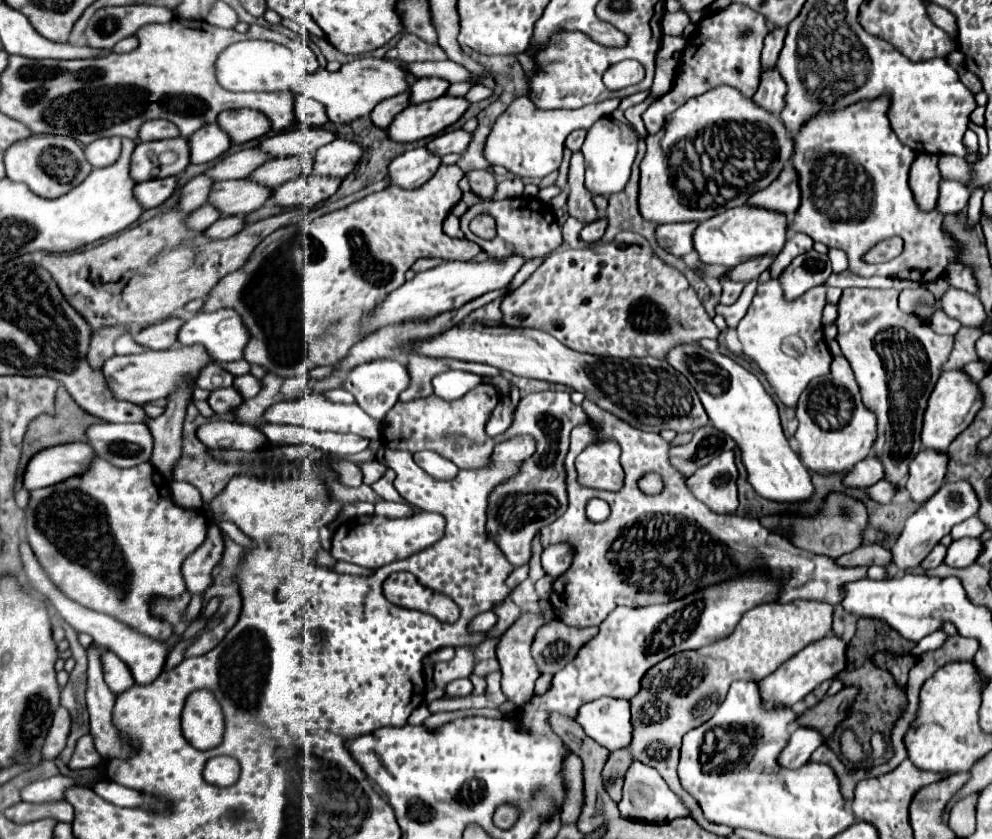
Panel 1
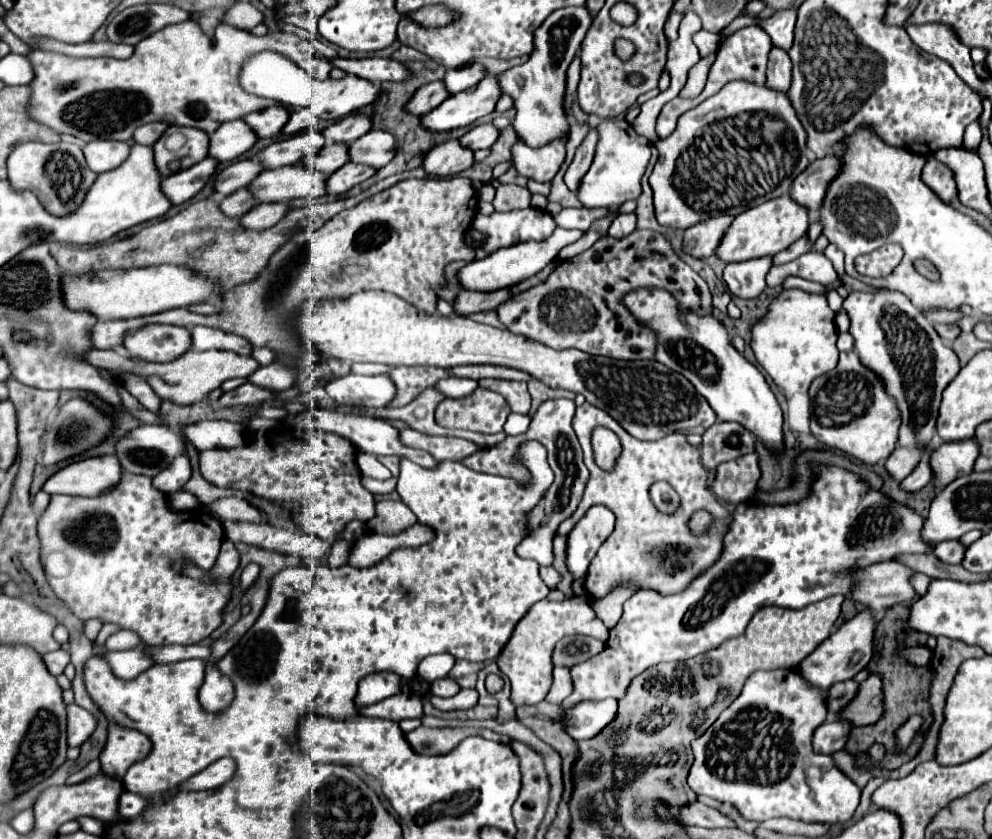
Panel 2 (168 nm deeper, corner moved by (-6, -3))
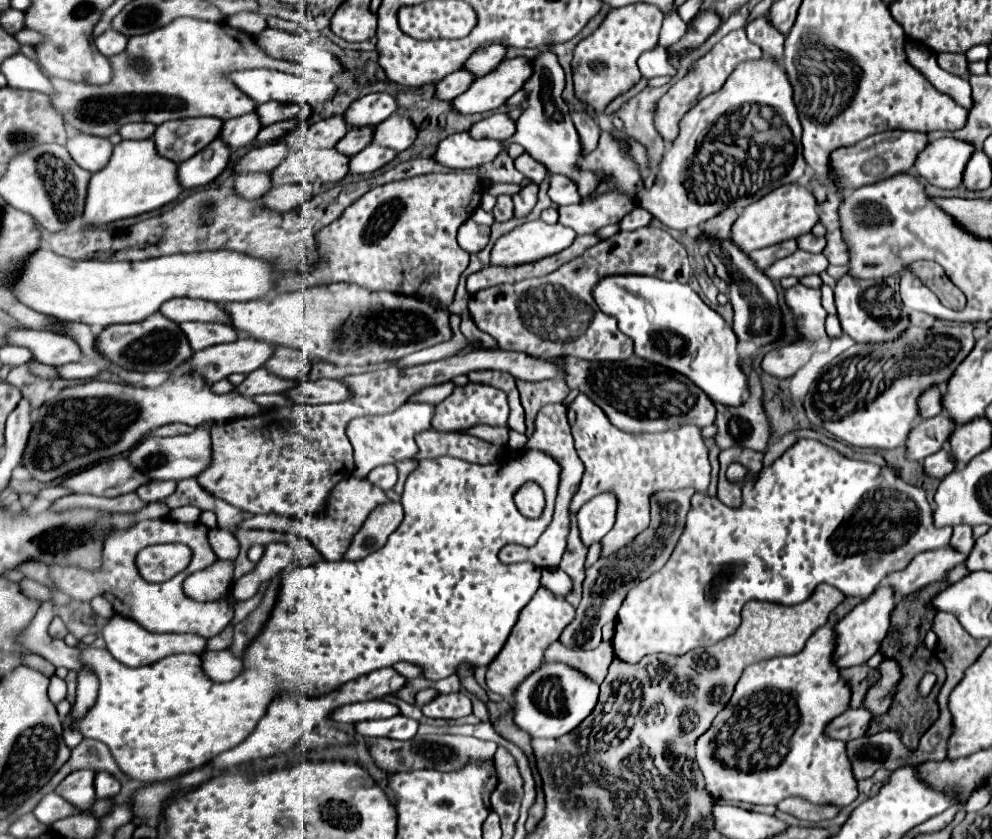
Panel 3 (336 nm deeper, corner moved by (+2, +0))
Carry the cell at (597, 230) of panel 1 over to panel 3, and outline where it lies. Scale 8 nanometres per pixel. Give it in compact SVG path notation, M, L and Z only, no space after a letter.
M637 206L629 216L625 216L625 220L621 220L621 230L637 230L643 226L649 226L653 220L653 214L645 212L641 206Z

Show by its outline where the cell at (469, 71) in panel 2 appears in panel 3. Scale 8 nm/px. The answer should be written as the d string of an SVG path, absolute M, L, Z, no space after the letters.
M489 44L485 48L479 48L469 58L469 64L465 64L465 68L469 68L471 72L477 72L477 76L485 76L491 70L495 70L499 62L503 62L505 52L507 52L507 48L503 44Z

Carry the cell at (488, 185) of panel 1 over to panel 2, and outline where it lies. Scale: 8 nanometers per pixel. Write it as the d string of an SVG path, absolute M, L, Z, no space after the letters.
M499 185L495 191L493 207L497 211L509 211L509 209L525 209L531 205L531 191L527 187L519 185Z

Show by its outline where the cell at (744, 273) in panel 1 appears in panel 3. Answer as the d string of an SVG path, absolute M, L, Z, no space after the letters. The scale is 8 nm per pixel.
M805 234L799 238L799 248L807 252L823 252L825 244L827 244L827 238L817 238L813 234Z

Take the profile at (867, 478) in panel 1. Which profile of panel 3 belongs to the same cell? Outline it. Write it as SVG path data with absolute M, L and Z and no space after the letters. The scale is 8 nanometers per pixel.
M945 414L921 420L915 424L913 432L907 438L907 456L911 460L923 462L925 456L939 452L945 446L955 428L957 424L953 424L953 420L949 420Z

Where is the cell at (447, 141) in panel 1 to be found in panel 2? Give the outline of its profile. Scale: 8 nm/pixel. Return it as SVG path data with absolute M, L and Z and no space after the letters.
M487 123L487 125L477 125L477 127L473 127L469 133L465 133L463 137L459 137L459 143L465 145L465 147L469 147L471 151L489 149L489 147L495 143L497 135L499 135L499 131L497 131L491 123Z

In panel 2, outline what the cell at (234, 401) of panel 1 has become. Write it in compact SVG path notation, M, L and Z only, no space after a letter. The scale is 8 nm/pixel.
M245 383L235 391L223 393L219 399L219 407L237 407L237 405L261 405L263 401L271 399L273 393L265 391L253 383Z

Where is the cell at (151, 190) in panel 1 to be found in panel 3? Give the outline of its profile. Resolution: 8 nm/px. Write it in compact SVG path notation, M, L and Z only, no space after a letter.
M213 140L209 148L203 148L197 152L197 156L191 156L185 160L185 164L179 164L179 182L183 188L197 188L213 182L229 162L231 148L223 140Z

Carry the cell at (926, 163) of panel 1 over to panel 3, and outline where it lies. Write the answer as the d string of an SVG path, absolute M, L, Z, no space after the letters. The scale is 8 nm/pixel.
M941 138L929 142L917 156L915 168L919 176L939 188L957 188L963 180L963 170L973 156L975 146L969 142Z

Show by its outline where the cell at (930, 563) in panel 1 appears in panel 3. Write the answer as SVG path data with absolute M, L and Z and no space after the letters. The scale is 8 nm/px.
M957 524L953 528L953 540L951 540L951 546L953 548L961 548L961 552L971 552L973 550L973 544L975 544L975 538L973 538L973 528L969 524Z

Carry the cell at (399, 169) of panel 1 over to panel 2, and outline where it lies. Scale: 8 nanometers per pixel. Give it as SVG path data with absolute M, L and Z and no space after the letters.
M447 141L435 145L423 159L423 171L427 175L451 177L473 165L473 151L461 147L459 141Z

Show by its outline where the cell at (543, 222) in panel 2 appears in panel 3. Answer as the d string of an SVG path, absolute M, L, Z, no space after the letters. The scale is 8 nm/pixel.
M529 182L527 186L523 186L517 194L513 194L513 202L515 202L515 218L525 218L533 206L537 204L537 184Z

